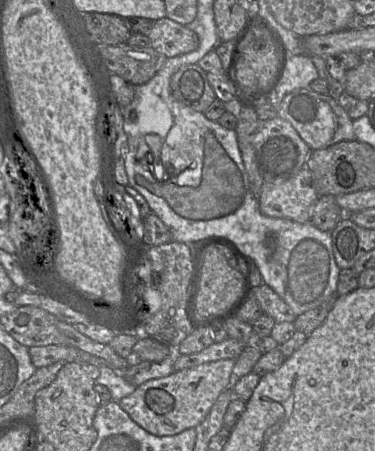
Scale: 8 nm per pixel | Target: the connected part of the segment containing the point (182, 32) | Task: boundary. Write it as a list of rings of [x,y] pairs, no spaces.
[[[167,17],[154,21],[148,37],[150,47],[166,58],[190,53],[199,47],[199,38],[194,31]]]

